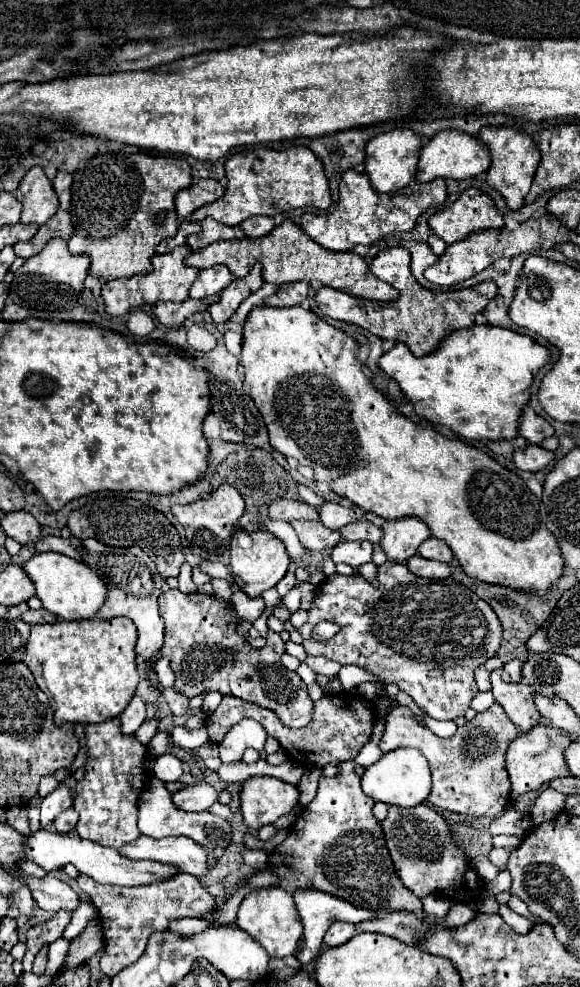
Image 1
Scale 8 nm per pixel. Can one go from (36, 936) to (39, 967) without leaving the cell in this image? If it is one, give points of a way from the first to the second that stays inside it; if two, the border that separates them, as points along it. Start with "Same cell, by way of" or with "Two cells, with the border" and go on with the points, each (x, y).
Two cells, with the border (32, 972), (33, 961), (35, 960), (37, 953), (39, 953), (39, 949), (41, 949), (43, 945), (50, 944)

